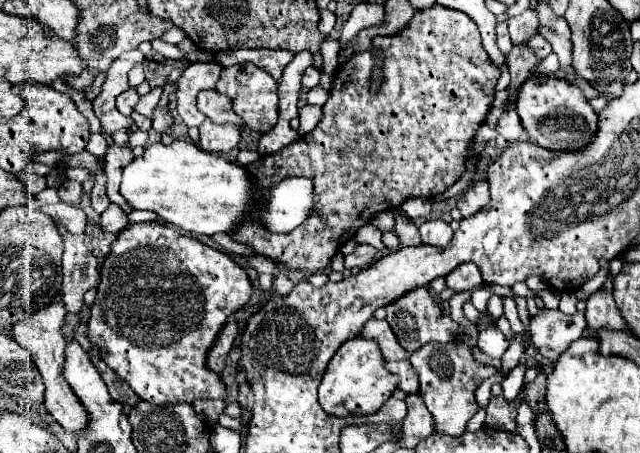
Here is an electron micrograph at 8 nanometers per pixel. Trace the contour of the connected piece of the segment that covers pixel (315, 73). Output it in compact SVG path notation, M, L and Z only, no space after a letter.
M308 67L306 71L304 71L304 77L302 77L302 87L308 87L308 89L312 89L312 87L318 87L320 85L320 71L316 69L316 67Z

